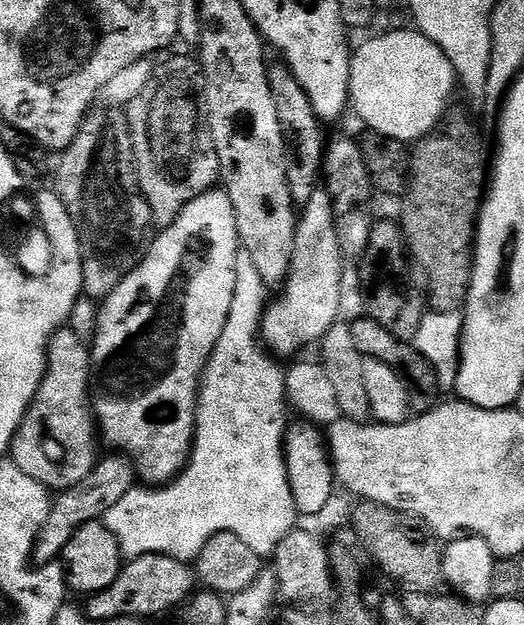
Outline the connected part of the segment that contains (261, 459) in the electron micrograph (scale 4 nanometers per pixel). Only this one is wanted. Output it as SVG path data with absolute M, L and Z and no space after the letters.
M243 252L237 254L234 300L226 328L222 328L222 336L218 336L218 344L202 375L196 399L196 433L187 466L171 482L159 488L144 488L148 490L133 488L114 508L103 511L102 521L118 540L125 559L165 554L191 563L202 552L206 540L222 532L238 536L238 540L243 540L261 556L272 556L280 541L297 525L298 511L284 463L284 413L289 413L290 406L284 393L285 371L282 366L280 370L281 363L262 345L264 293L266 287L262 276L258 276L258 268L254 268L254 260Z

